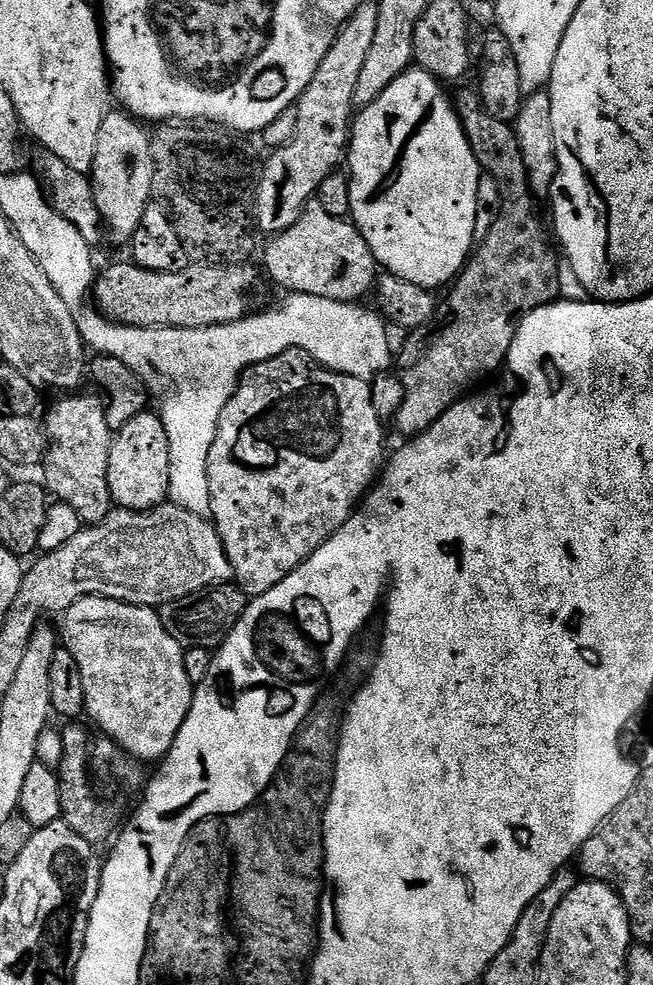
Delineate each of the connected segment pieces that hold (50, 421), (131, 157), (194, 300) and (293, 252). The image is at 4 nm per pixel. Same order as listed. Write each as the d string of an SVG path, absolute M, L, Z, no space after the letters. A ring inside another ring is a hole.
M83 392L61 395L42 416L42 427L49 443L42 461L42 484L49 497L76 511L81 525L91 526L102 523L114 510L108 481L114 430L104 417L103 399Z
M110 110L102 118L102 127L98 130L98 147L94 150L94 166L90 173L94 202L98 206L98 214L109 237L116 240L131 241L134 230L146 214L153 199L152 183L154 182L154 158L152 157L152 138L149 129L144 129L141 121L129 116L122 110Z
M131 262L125 264L114 264L107 268L106 274L99 275L93 285L92 298L99 310L100 314L107 317L109 321L117 324L124 324L132 328L205 328L216 324L232 324L234 321L243 319L247 315L246 298L252 290L252 285L255 284L259 269L250 267L249 263L238 262L235 264L213 264L210 262L200 262L197 264L190 264L186 270L175 272L174 274L158 274L157 271L142 270L141 267L136 266Z
M318 202L309 203L308 207L301 212L298 222L294 222L294 226L290 226L284 232L277 232L271 237L272 240L268 244L268 249L264 252L264 266L263 271L268 271L268 276L277 284L280 288L285 288L283 291L288 294L310 294L311 296L317 296L318 298L330 298L331 300L337 300L343 304L354 304L363 301L363 296L373 291L378 279L378 265L374 254L370 250L370 246L366 246L366 242L362 238L362 234L356 228L356 225L349 222L345 217L335 216L334 214L326 214L326 210L322 210L322 206Z

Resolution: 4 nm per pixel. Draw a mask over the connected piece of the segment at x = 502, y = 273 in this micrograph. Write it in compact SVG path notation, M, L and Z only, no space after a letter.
M468 88L461 90L457 96L454 96L454 103L456 106L456 112L460 116L460 121L464 127L464 133L466 138L470 142L470 146L474 150L474 158L478 158L481 169L487 175L492 176L498 182L498 194L500 195L500 212L494 218L494 226L490 230L490 234L486 234L486 238L482 238L475 245L474 251L467 264L464 265L464 269L460 272L460 275L456 277L454 283L451 285L449 294L445 300L442 300L442 303L436 309L436 316L430 322L426 322L420 328L413 328L407 333L408 336L404 340L404 345L399 345L398 355L395 357L394 364L398 369L400 367L400 372L398 371L398 379L400 381L401 387L404 388L404 397L400 402L400 409L396 411L394 417L394 423L396 423L396 428L398 431L404 435L404 438L411 438L414 436L419 436L420 433L425 432L428 427L430 427L434 421L438 418L442 418L442 414L450 406L454 406L460 400L464 399L465 396L469 395L477 387L476 384L479 380L484 380L487 378L491 372L499 373L501 371L502 365L505 360L508 358L508 351L510 346L514 342L516 337L516 328L519 324L524 321L526 314L530 314L534 310L538 310L542 306L553 303L561 295L560 292L560 268L556 265L556 256L552 253L552 248L548 245L548 236L544 233L544 224L540 221L540 216L536 213L536 203L538 203L537 197L534 195L530 182L528 181L528 171L526 170L526 164L522 162L522 150L520 149L520 143L516 137L516 129L512 124L507 124L502 122L498 118L494 118L494 114L490 114L484 108L484 104L480 100L479 91L473 90L472 92Z

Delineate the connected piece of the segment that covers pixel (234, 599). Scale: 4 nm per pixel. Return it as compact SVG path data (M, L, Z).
M225 582L213 584L210 588L203 588L201 592L178 598L169 604L161 604L158 611L162 626L166 626L166 634L170 634L170 638L174 638L174 642L178 642L181 648L215 650L232 633L249 603L249 597L245 596L235 583Z

